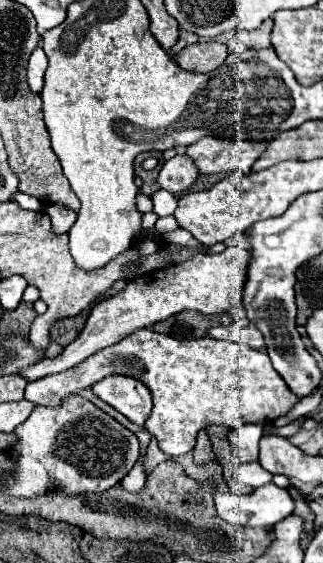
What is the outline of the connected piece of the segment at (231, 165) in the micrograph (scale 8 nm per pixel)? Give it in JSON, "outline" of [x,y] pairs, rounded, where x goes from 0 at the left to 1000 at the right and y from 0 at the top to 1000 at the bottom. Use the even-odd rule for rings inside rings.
{"outline":[[[635,242],[604,256],[579,259],[579,277],[604,288],[616,306],[771,306],[777,291],[827,266],[833,252],[771,252],[771,249],[697,249]]]}

